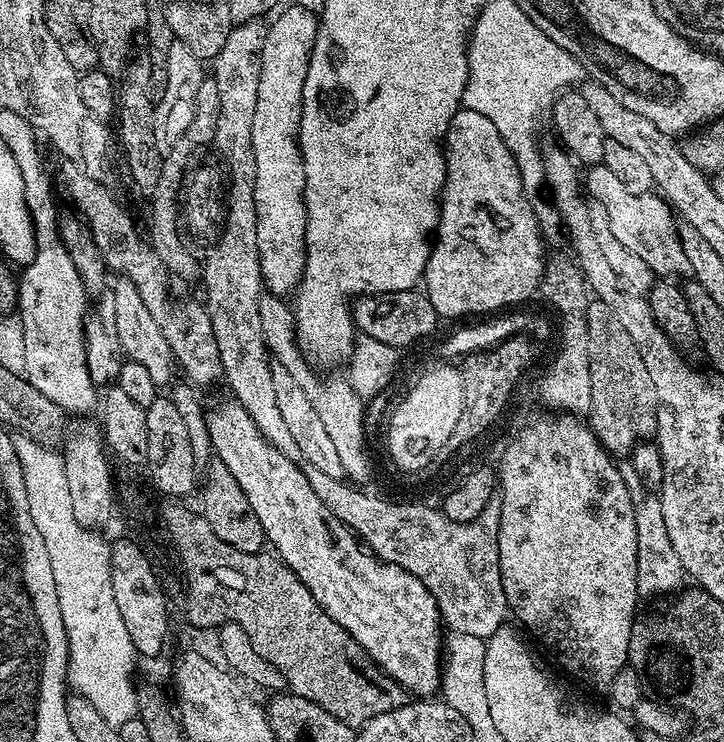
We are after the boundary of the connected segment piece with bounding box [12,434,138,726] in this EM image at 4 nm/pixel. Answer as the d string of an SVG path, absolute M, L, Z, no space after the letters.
M23 434L13 435L12 441L18 454L18 462L22 462L22 478L26 478L30 518L34 518L38 534L42 534L42 542L46 542L50 566L54 570L54 587L58 589L58 606L62 609L62 622L66 626L68 638L68 684L75 695L85 696L90 706L94 706L94 710L98 710L98 714L106 718L106 722L119 726L128 720L135 720L137 685L124 684L124 676L135 670L138 657L134 650L134 642L130 642L130 633L122 622L118 602L114 598L114 582L110 582L112 550L109 541L96 536L100 534L85 526L76 515L74 505L70 502L70 486L66 486L63 455L57 449L50 448L47 444L39 444L34 438Z

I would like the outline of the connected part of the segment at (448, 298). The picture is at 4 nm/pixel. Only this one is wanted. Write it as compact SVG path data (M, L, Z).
M461 106L448 124L444 160L446 178L440 197L440 222L436 225L432 252L428 255L422 277L423 291L430 298L437 317L476 318L480 316L479 312L496 314L523 305L520 304L523 300L537 295L544 276L546 241L530 202L526 202L522 174L518 162L514 162L514 154L506 150L506 142L502 142L502 134L498 134L494 122Z

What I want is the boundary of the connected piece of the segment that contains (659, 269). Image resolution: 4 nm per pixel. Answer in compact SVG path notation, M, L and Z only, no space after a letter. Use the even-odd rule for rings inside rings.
M602 162L591 165L583 173L582 184L592 200L602 202L606 218L610 218L610 231L614 233L614 238L618 238L618 242L622 242L622 246L626 246L630 254L638 254L638 258L642 258L642 262L650 266L653 274L660 278L680 278L676 276L683 272L691 273L692 266L680 241L677 217L672 205L663 196L652 192L628 192L626 186L622 186L622 181Z

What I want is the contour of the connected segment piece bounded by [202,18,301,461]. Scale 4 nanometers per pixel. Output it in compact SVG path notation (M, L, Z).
M257 18L254 20L245 20L237 23L230 30L230 34L226 38L225 44L222 45L222 50L218 50L216 59L210 64L210 79L218 82L218 114L220 115L220 148L224 148L224 156L228 156L228 160L236 160L236 164L232 164L232 176L235 184L232 189L232 207L231 220L228 220L227 235L224 236L223 243L213 252L210 264L202 264L202 285L204 284L204 292L208 295L206 299L206 307L208 309L208 317L214 326L214 338L218 338L218 354L222 358L222 366L224 367L224 380L226 384L232 387L231 395L237 402L246 410L246 414L250 414L250 418L254 418L254 426L258 426L258 430L262 430L262 434L268 441L273 444L279 452L286 454L286 458L299 461L300 451L298 445L294 443L294 437L290 434L290 429L286 427L286 421L282 418L282 413L278 411L278 402L274 399L274 378L272 377L273 361L270 359L268 344L263 338L262 321L258 315L259 300L264 288L264 280L260 277L260 259L258 258L258 226L256 225L256 211L254 210L254 150L252 149L252 127L254 126L254 105L258 102L258 74L262 66L262 45L266 43L266 34L268 33L265 21Z

